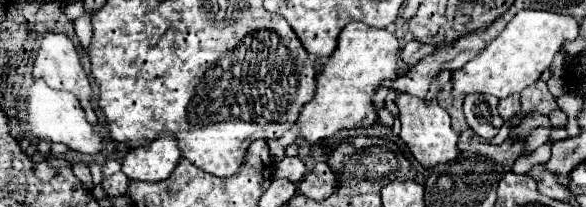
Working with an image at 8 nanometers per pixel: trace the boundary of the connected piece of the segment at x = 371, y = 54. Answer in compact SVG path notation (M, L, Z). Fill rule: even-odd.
M349 22L341 30L337 48L317 80L317 92L313 100L301 108L301 116L297 120L301 136L309 142L321 142L341 128L373 124L379 118L373 96L383 80L393 80L399 76L399 52L397 36L393 32L369 28L361 22Z

